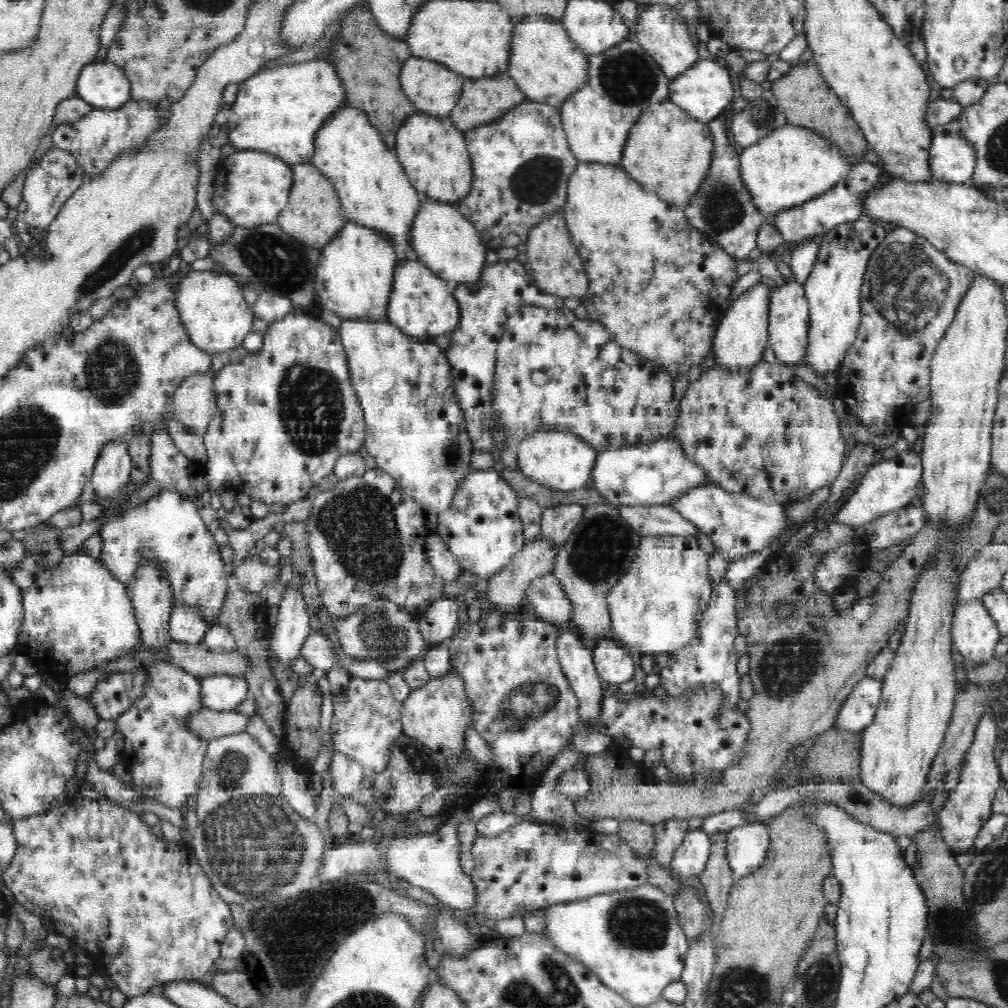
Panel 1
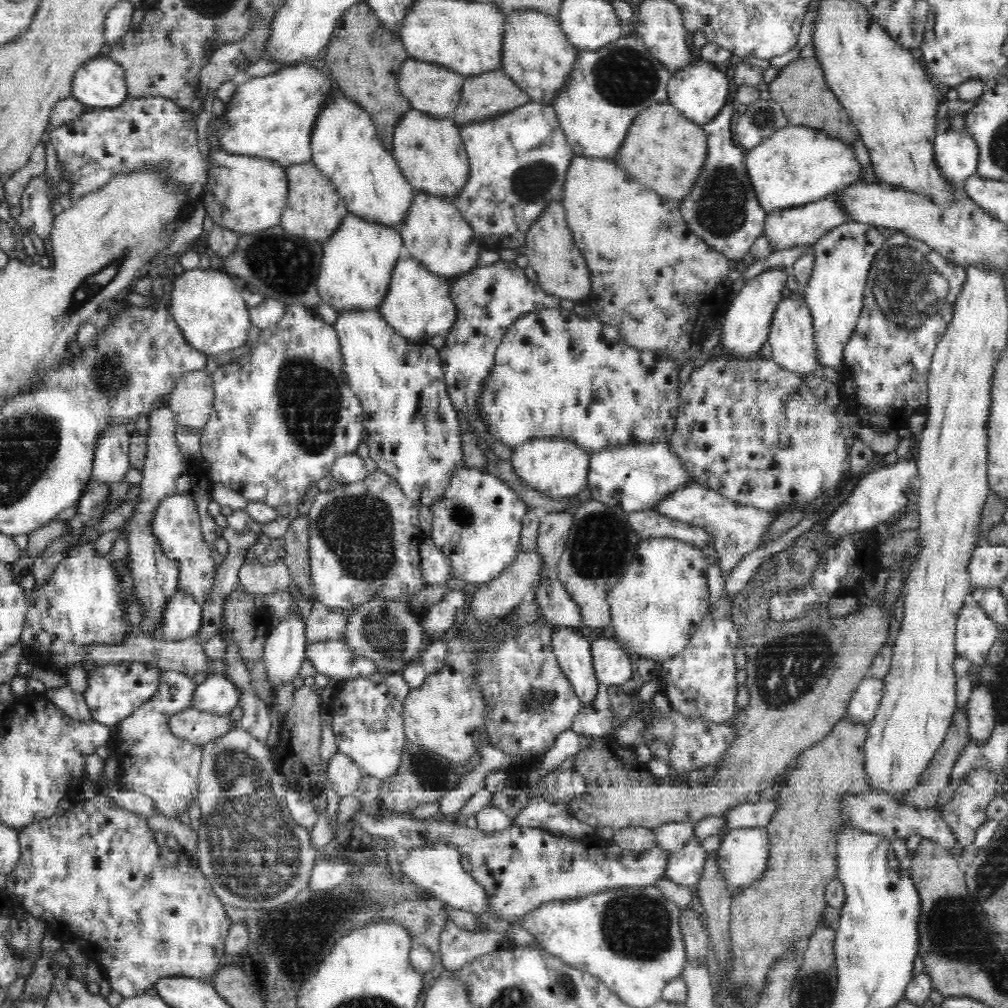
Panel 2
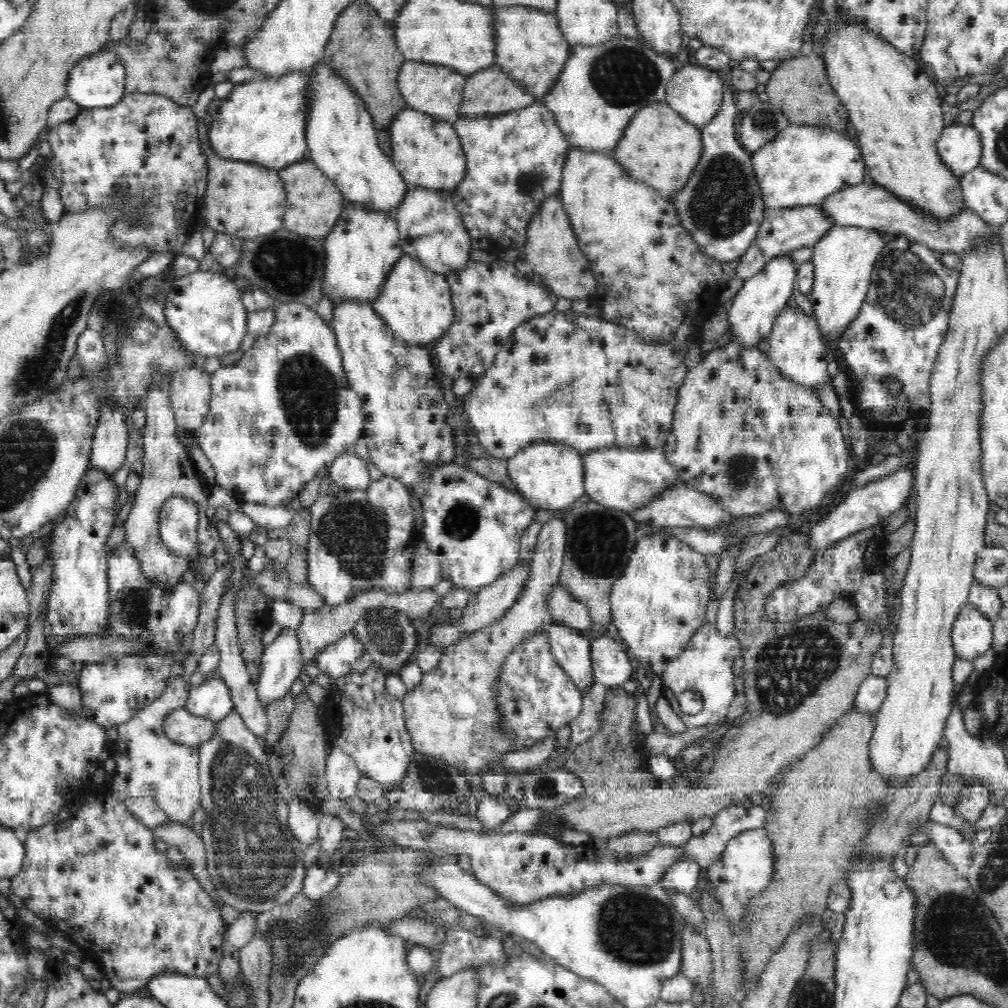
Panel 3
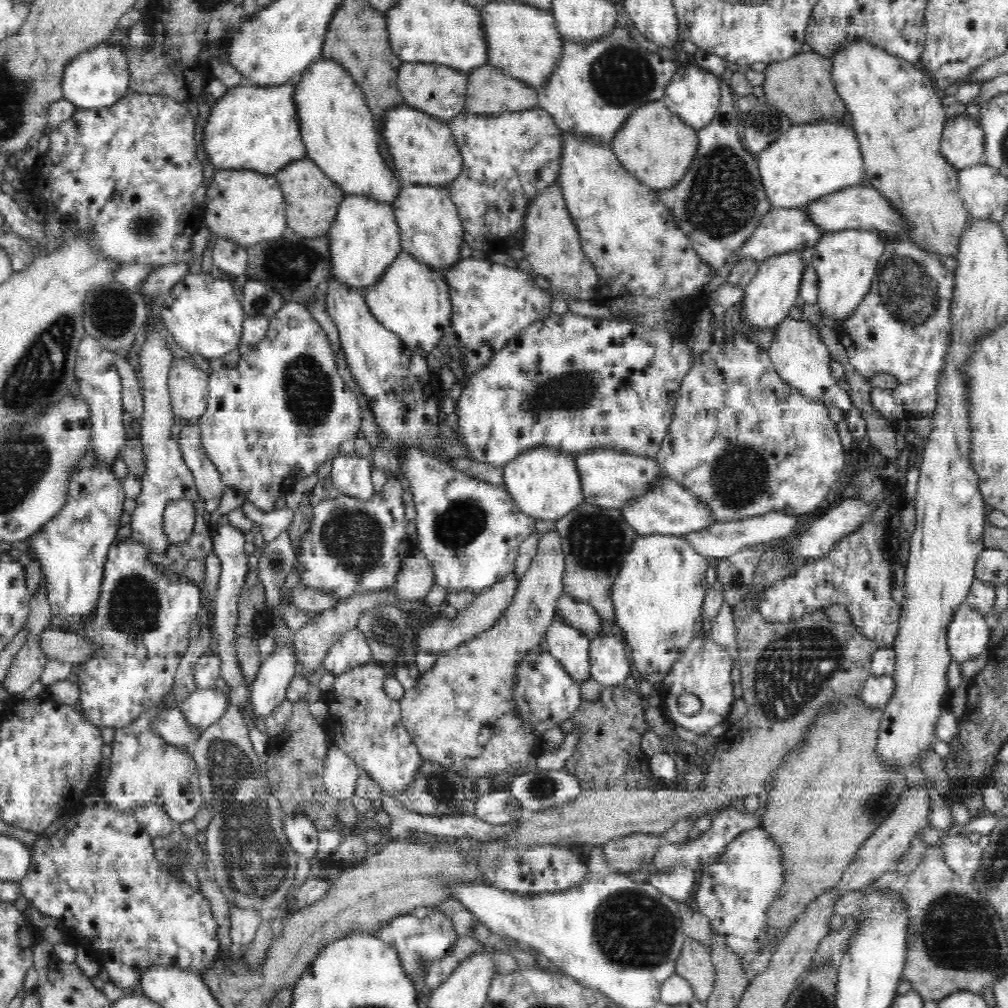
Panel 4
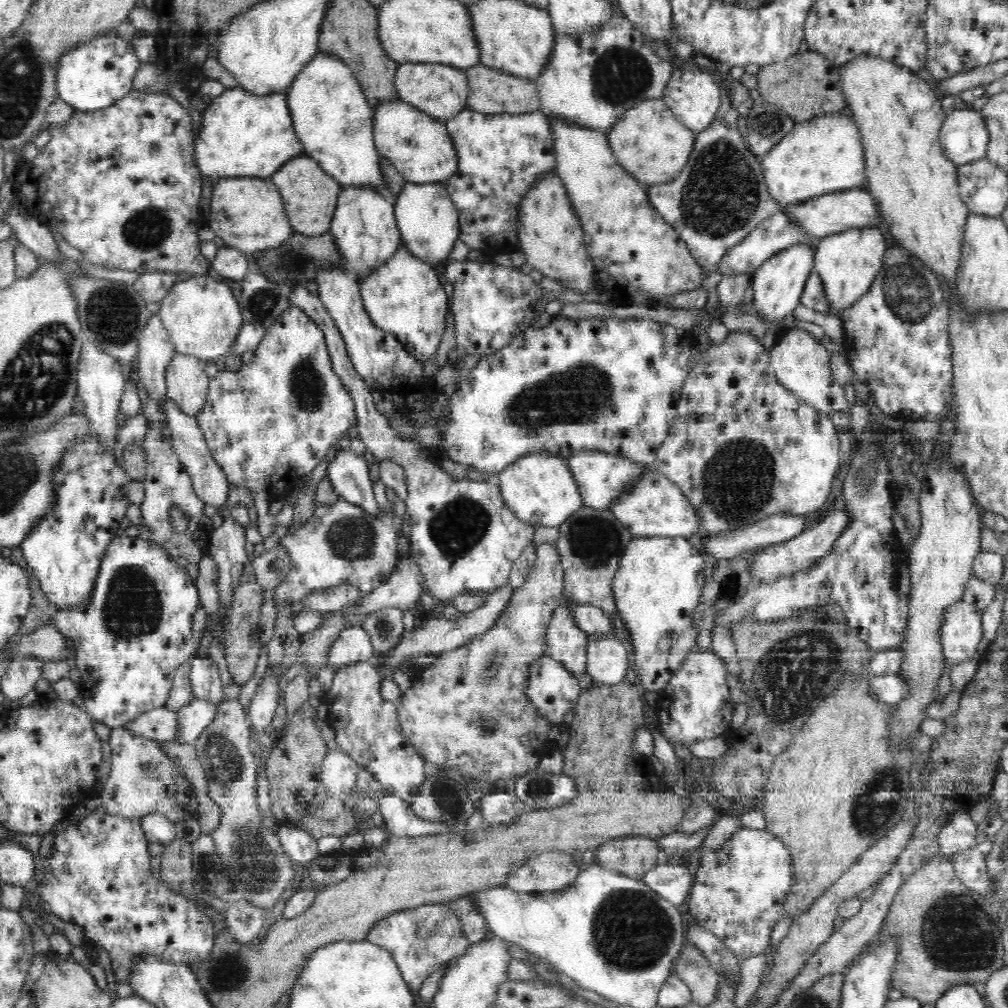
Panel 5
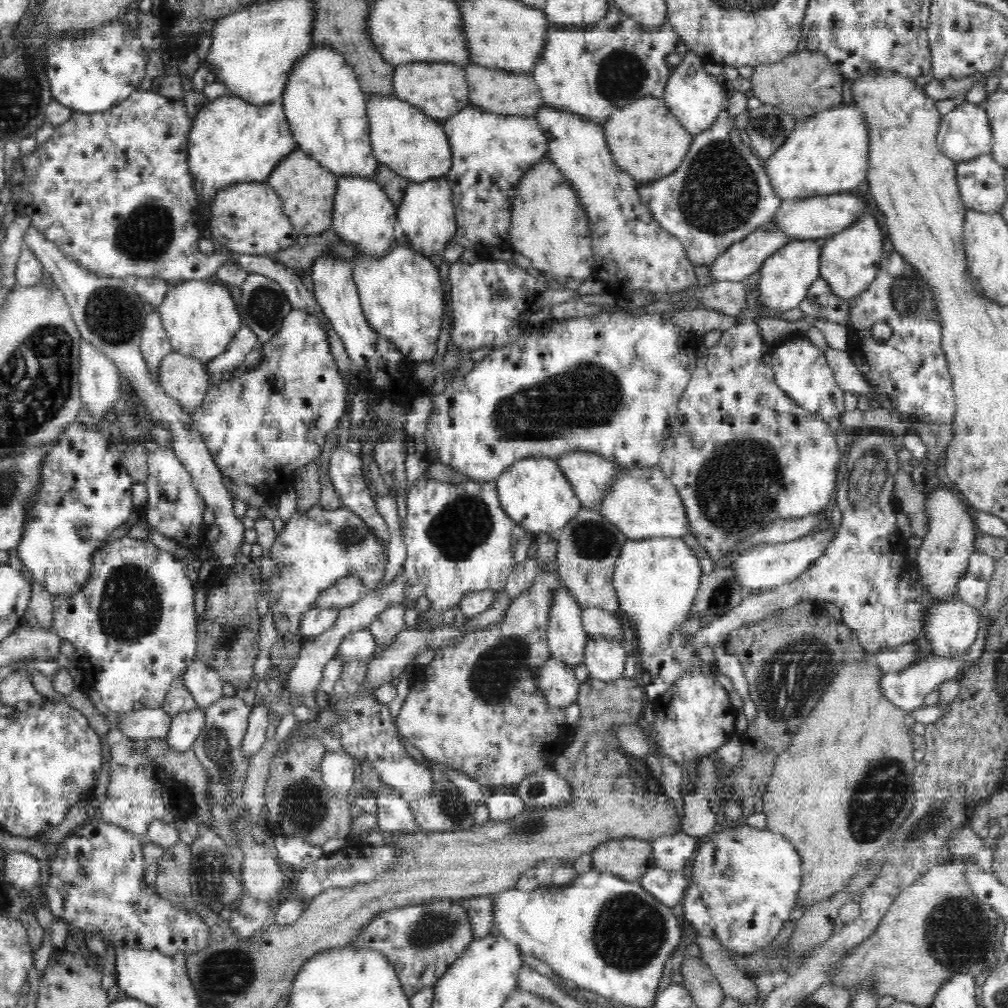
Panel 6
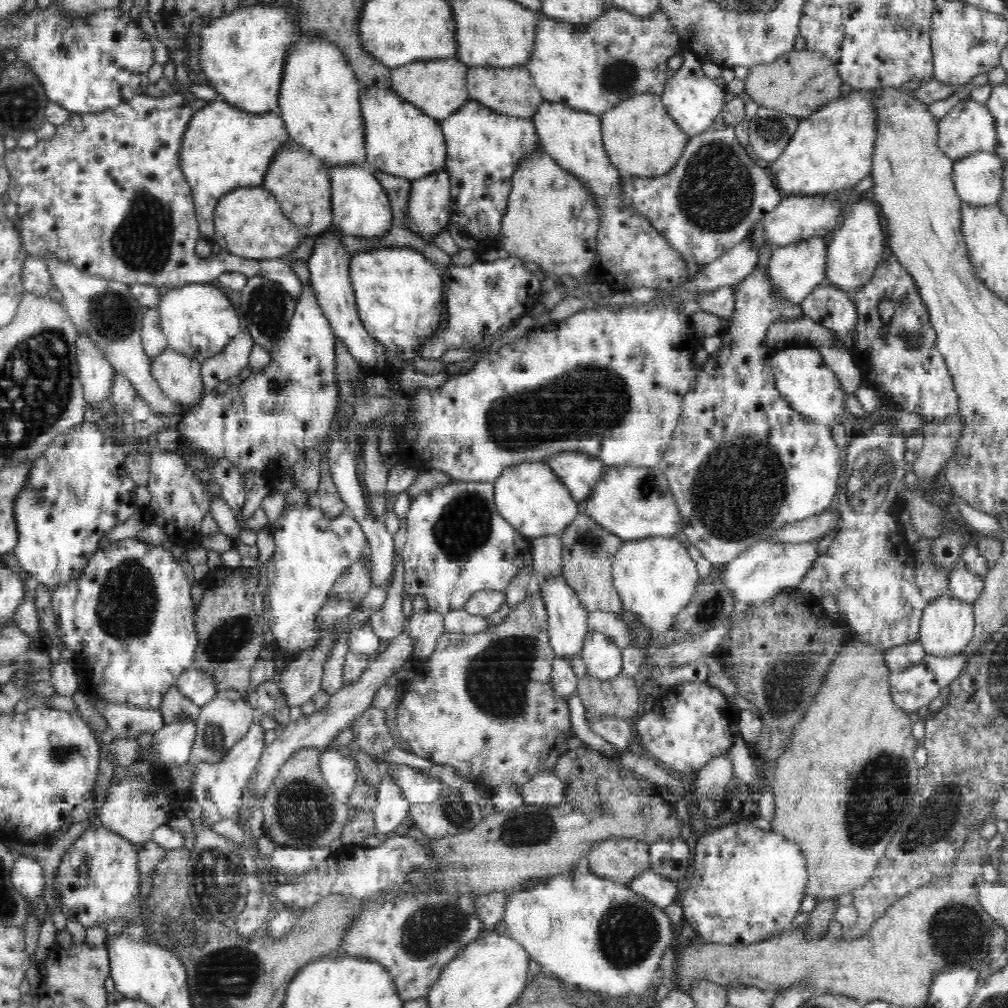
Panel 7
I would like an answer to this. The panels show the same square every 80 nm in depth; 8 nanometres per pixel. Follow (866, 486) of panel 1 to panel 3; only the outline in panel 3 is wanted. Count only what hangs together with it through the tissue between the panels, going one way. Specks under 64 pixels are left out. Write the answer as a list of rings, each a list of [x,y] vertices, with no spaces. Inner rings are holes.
[[[904,468],[904,470],[896,470],[896,474],[888,474],[888,478],[880,480],[876,484],[864,486],[864,488],[858,487],[858,490],[848,489],[842,502],[831,510],[823,520],[811,525],[808,534],[809,545],[814,552],[822,552],[851,534],[868,527],[878,526],[878,522],[884,516],[890,516],[894,510],[907,505],[906,501],[911,497],[910,490],[914,490],[910,484],[912,484],[912,472]]]

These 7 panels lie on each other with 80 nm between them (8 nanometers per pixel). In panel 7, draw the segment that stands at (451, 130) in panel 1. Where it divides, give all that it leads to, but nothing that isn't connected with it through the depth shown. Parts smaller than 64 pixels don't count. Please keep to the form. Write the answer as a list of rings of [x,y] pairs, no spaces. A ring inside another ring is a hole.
[[[378,87],[362,88],[359,104],[363,110],[368,165],[373,169],[413,181],[446,168],[447,140],[439,120],[424,114],[394,91]]]

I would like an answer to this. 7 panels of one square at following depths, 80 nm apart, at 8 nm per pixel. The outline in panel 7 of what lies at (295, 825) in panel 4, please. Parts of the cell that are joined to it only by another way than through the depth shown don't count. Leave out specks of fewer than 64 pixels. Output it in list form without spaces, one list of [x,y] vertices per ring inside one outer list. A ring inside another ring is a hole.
[[[276,844],[272,853],[272,868],[276,869],[276,874],[304,875],[308,870],[326,860],[331,852],[329,847],[304,849],[282,847]]]

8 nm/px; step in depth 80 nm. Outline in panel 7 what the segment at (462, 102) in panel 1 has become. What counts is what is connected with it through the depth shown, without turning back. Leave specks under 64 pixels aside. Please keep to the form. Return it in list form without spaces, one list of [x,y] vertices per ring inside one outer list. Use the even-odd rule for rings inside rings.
[[[470,66],[467,70],[469,100],[506,116],[532,118],[545,102],[526,66],[496,68]]]

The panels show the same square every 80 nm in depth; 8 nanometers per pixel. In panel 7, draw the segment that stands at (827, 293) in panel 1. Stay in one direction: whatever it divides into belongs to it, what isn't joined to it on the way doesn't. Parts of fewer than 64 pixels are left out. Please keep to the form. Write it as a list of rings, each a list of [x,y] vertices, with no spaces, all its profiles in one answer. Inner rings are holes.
[[[863,197],[852,206],[841,227],[829,235],[825,248],[825,278],[844,294],[851,295],[870,282],[878,270],[878,263],[884,260],[886,244],[878,214],[876,204]]]

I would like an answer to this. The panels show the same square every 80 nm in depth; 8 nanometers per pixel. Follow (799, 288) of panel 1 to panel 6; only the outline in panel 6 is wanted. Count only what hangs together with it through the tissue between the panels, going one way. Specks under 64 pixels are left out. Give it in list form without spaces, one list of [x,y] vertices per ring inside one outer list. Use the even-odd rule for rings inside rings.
[[[797,336],[784,345],[775,346],[772,354],[772,371],[776,385],[790,396],[800,408],[815,413],[834,426],[844,410],[844,392],[835,380],[834,372],[824,353],[805,336]]]

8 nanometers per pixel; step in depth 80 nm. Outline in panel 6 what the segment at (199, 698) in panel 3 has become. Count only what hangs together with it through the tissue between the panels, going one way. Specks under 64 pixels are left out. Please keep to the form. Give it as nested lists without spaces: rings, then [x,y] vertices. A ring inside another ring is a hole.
[[[194,708],[190,712],[176,714],[168,729],[168,734],[163,741],[169,750],[174,752],[186,752],[193,748],[194,741],[203,729],[205,721],[205,709]]]

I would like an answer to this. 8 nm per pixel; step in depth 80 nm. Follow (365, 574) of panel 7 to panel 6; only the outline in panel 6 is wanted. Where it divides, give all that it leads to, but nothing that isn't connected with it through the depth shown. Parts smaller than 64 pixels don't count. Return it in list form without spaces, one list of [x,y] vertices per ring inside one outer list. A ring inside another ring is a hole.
[[[348,575],[344,579],[338,579],[334,585],[320,594],[316,600],[316,608],[343,609],[356,604],[360,598],[366,597],[368,592],[370,590],[360,582],[360,577]]]

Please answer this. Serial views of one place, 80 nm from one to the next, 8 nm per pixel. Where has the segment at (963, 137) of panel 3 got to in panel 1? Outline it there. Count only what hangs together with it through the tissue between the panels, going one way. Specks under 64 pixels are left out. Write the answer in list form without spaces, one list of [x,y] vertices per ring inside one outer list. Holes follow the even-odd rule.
[[[938,133],[933,135],[928,150],[928,165],[932,178],[944,183],[970,183],[976,151],[960,134]]]

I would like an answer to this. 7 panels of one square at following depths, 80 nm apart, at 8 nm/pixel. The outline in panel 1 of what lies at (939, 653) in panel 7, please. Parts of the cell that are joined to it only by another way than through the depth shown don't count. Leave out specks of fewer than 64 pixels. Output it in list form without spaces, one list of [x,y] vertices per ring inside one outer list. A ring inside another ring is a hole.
[[[981,599],[960,601],[952,618],[953,648],[971,665],[986,664],[1000,640],[996,621]]]

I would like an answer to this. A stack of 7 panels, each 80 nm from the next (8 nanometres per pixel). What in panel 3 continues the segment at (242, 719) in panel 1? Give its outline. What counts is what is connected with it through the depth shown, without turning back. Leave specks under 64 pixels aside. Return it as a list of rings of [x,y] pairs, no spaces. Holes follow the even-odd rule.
[[[182,707],[163,720],[163,731],[178,744],[197,747],[214,734],[217,722],[194,716]]]

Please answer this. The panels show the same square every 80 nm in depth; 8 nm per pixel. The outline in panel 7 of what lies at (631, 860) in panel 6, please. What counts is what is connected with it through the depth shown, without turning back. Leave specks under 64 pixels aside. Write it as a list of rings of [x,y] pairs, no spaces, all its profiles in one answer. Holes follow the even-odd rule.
[[[630,837],[601,840],[590,848],[590,872],[630,884],[635,876],[651,868],[651,846]]]

